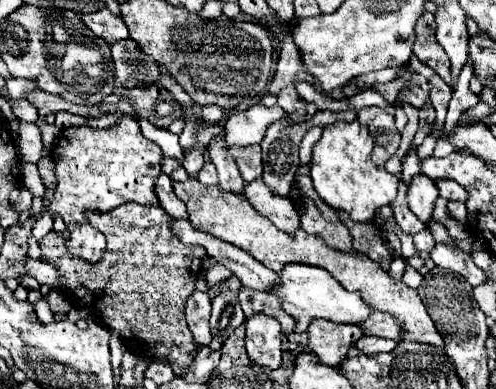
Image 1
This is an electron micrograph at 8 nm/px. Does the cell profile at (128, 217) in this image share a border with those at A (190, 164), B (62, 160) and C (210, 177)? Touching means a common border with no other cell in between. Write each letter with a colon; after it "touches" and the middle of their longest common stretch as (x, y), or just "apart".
A: apart
B: touches (100, 230)
C: apart

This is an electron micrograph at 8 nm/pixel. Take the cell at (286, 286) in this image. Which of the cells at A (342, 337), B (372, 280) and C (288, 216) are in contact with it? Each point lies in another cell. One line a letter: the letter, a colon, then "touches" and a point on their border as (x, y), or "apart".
A: touches (330, 321)
B: touches (332, 277)
C: apart

